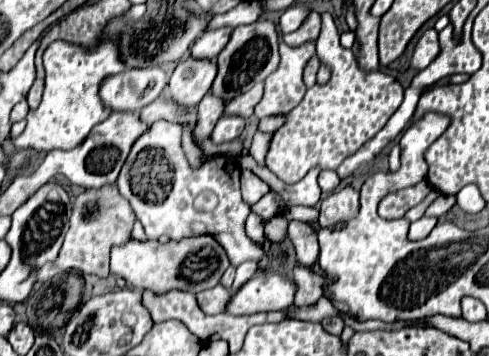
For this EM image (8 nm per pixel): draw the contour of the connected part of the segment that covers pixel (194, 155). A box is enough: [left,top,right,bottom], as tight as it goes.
[181,124,204,166]

